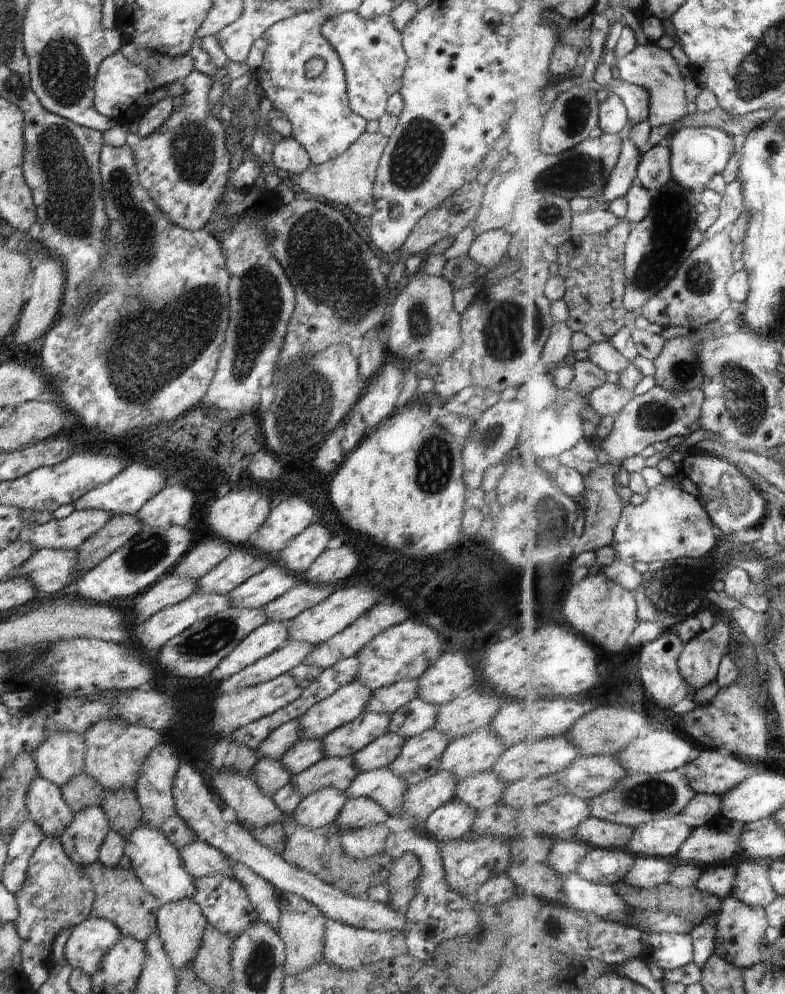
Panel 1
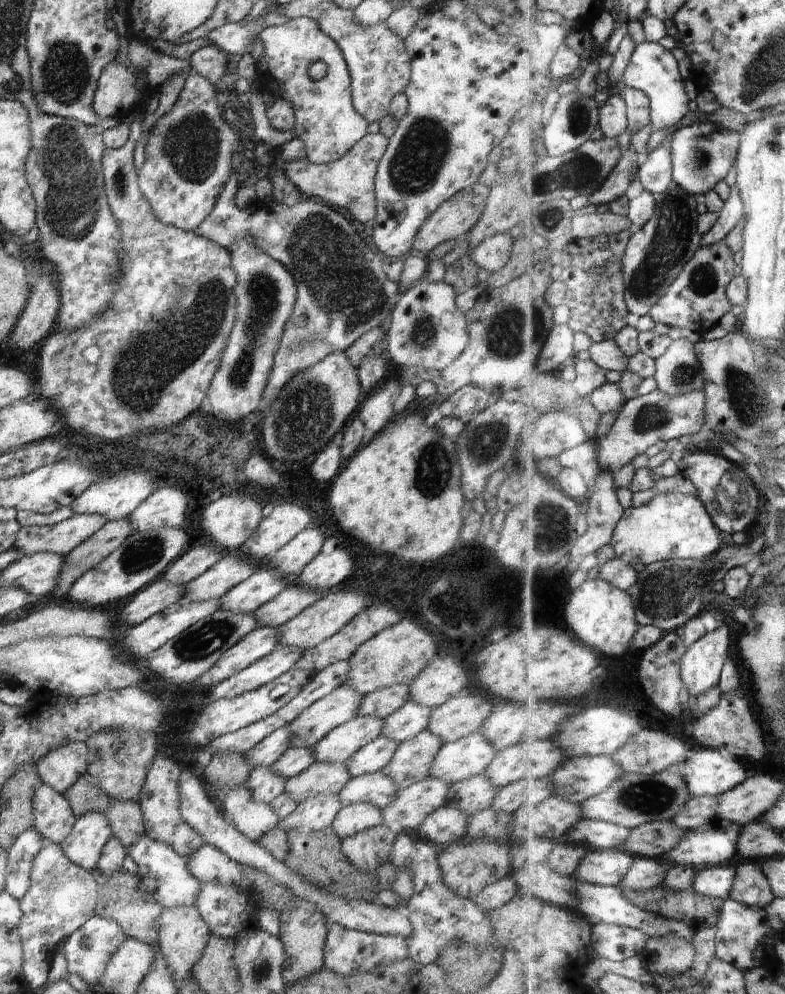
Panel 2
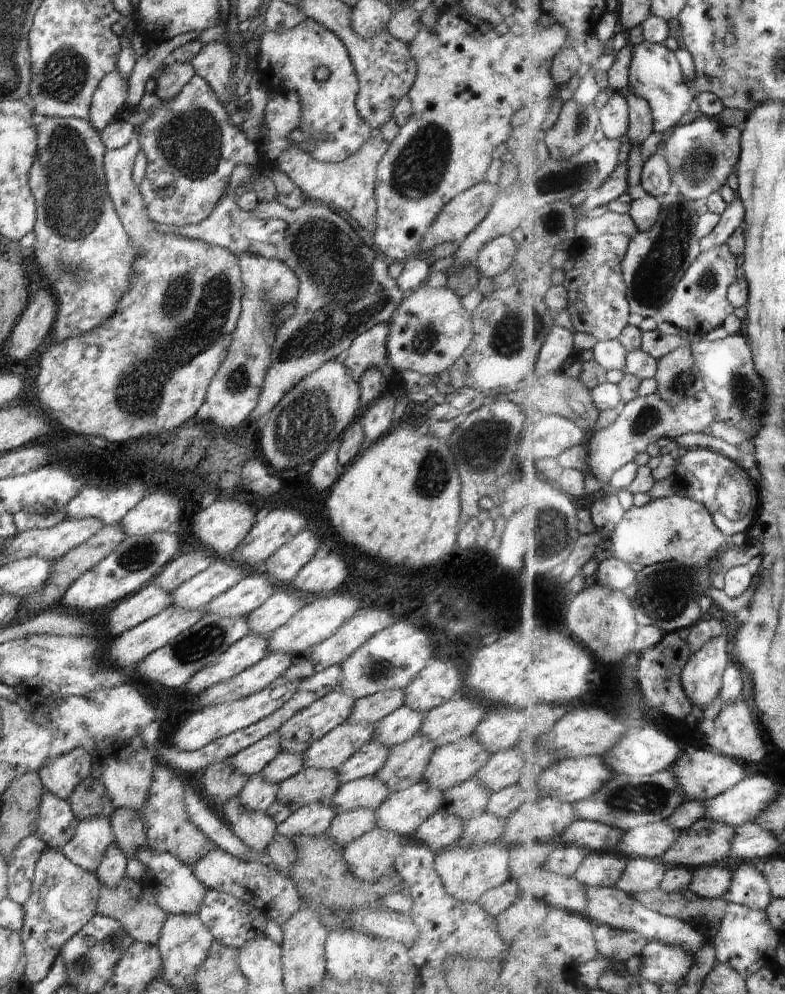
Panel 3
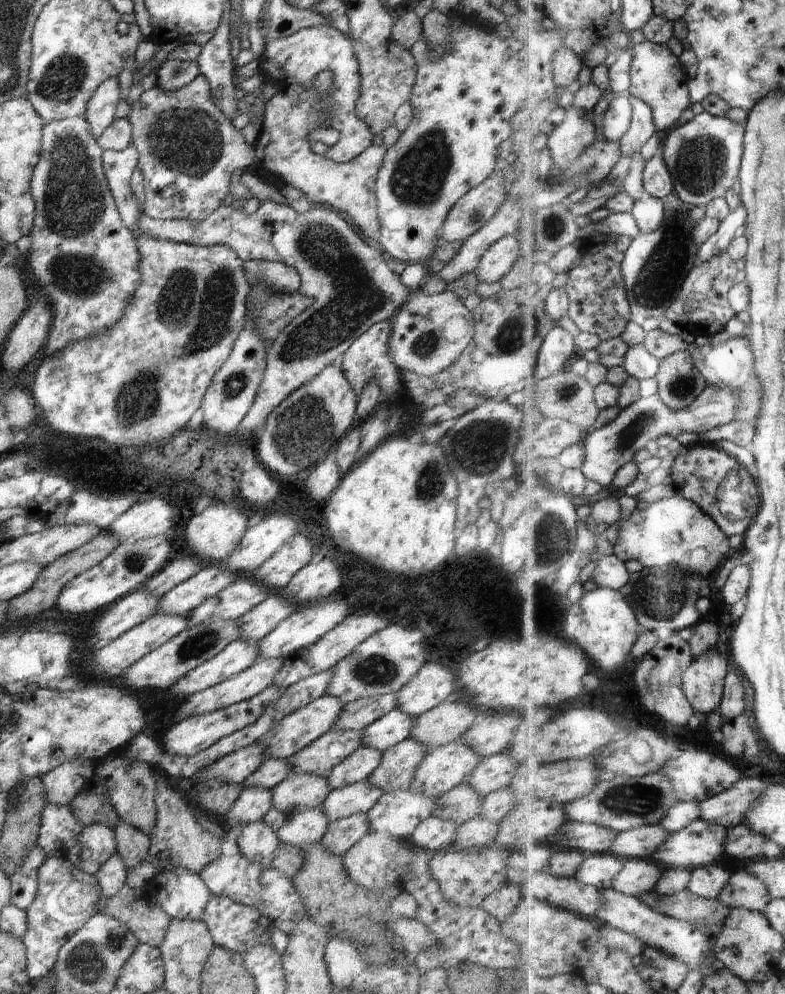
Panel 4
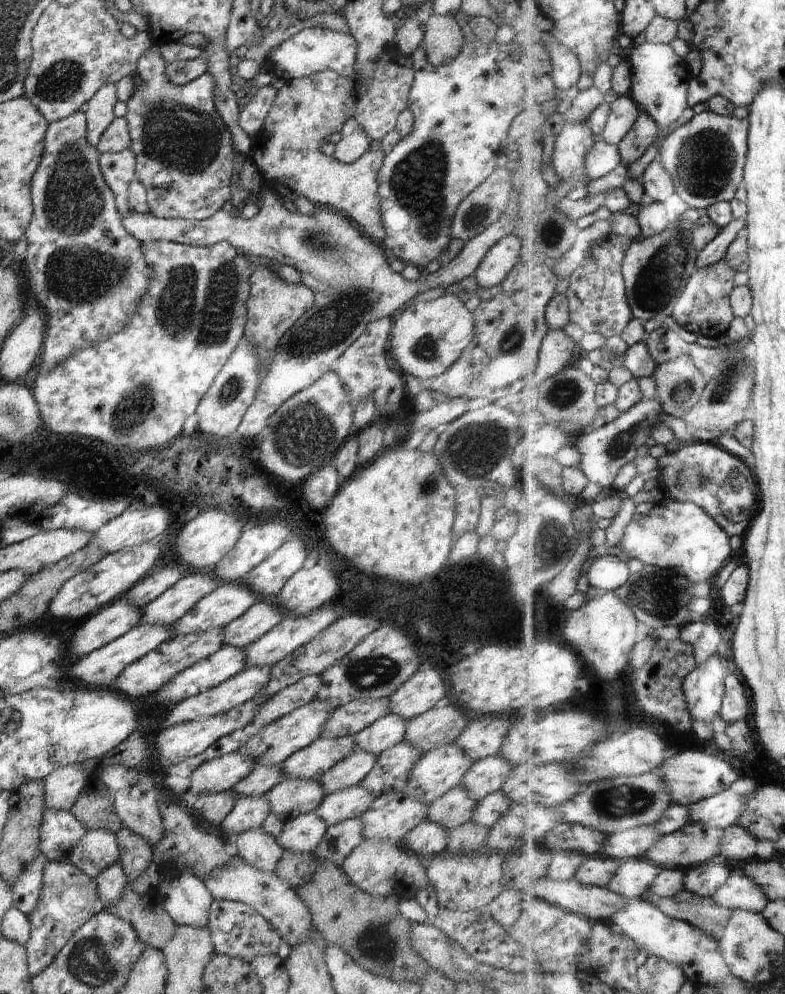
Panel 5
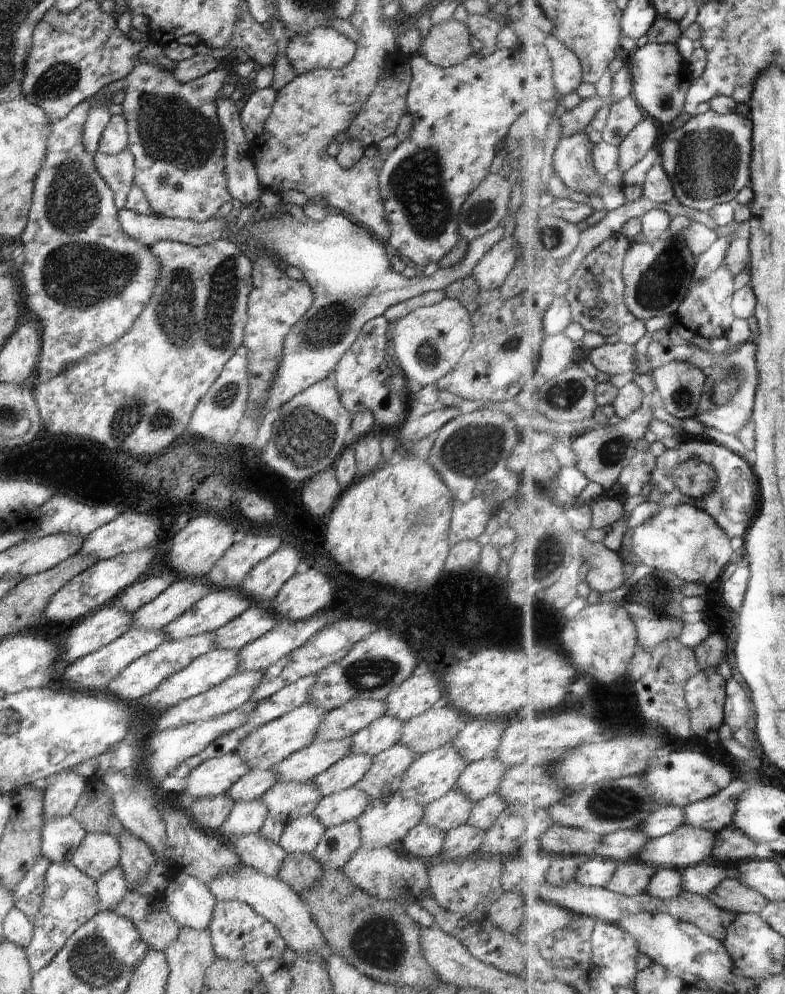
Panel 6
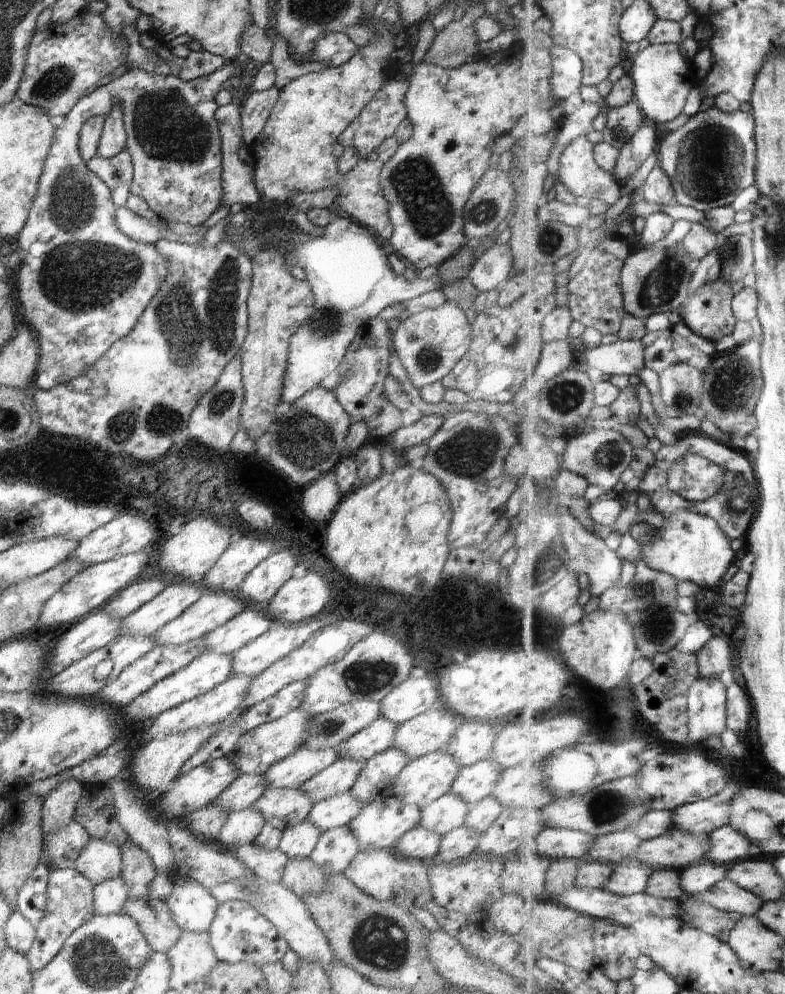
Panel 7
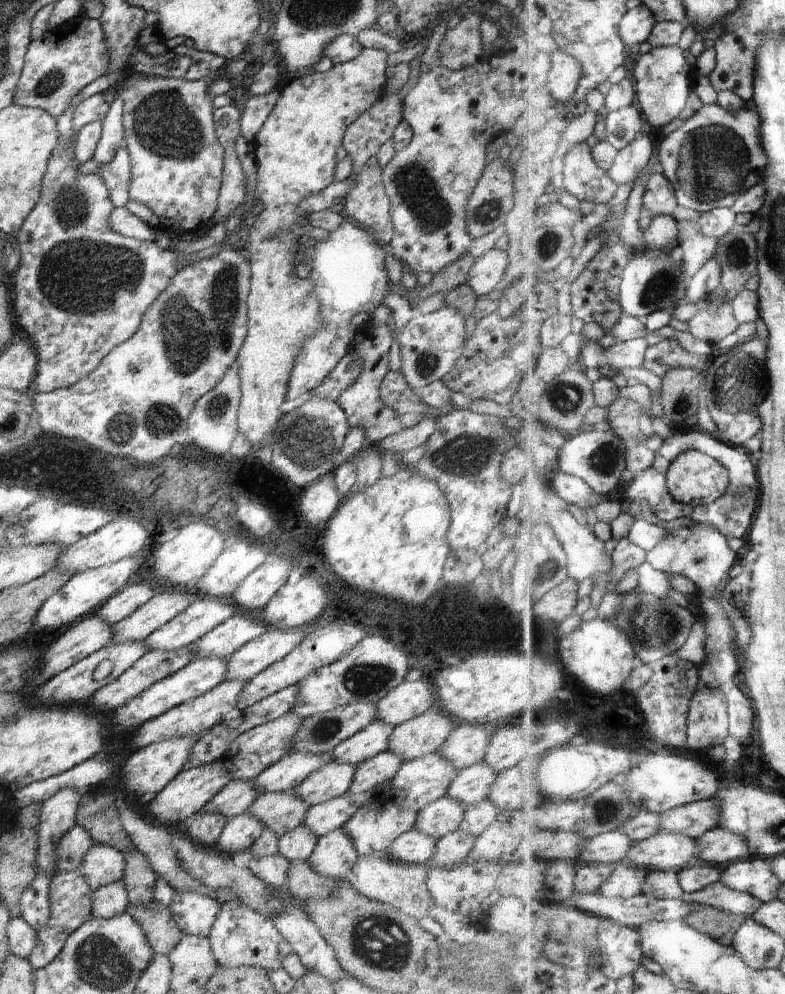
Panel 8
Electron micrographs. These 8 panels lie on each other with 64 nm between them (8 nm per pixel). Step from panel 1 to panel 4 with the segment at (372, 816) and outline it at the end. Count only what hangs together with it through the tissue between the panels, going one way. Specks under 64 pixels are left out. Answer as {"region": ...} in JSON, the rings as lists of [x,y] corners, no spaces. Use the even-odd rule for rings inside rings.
{"region":[[[366,813],[350,815],[343,819],[330,821],[326,834],[323,834],[320,842],[324,850],[331,855],[340,858],[352,848],[362,837],[369,832],[369,820]]]}

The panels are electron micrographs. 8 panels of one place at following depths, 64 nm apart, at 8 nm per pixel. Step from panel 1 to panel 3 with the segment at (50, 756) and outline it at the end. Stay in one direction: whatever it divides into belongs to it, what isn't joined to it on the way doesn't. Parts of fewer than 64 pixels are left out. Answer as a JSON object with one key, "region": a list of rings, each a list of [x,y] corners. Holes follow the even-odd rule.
{"region":[[[75,748],[48,763],[38,774],[46,791],[66,801],[80,781],[91,776],[91,754],[83,748]]]}

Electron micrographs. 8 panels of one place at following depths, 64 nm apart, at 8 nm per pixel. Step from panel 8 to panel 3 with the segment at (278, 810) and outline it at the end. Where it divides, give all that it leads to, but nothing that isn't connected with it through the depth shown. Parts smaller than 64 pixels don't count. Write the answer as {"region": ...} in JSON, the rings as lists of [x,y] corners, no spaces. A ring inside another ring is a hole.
{"region":[[[304,768],[278,784],[277,800],[293,813],[301,806],[330,799],[340,784],[334,769]]]}

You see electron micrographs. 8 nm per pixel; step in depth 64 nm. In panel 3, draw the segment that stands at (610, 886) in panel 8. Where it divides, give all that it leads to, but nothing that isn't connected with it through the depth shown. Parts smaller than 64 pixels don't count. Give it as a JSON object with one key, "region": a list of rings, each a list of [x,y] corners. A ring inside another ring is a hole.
{"region":[[[634,858],[626,870],[626,876],[618,882],[618,888],[626,892],[648,892],[662,884],[664,874],[668,872],[666,864],[650,858]]]}

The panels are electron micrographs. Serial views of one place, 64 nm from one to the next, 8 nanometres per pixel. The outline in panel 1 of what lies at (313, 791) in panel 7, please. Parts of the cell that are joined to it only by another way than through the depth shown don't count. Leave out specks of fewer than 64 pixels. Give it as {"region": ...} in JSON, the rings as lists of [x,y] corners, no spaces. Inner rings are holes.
{"region":[[[384,733],[370,744],[361,748],[350,758],[357,767],[359,773],[389,767],[400,754],[405,740],[401,736],[392,733]]]}

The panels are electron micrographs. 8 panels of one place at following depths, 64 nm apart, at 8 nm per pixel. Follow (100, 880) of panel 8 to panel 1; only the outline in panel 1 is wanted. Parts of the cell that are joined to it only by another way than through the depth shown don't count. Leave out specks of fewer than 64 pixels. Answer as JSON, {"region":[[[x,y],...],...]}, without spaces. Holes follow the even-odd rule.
{"region":[[[86,807],[73,816],[59,839],[68,858],[78,866],[87,867],[98,862],[100,847],[110,830],[100,807]]]}

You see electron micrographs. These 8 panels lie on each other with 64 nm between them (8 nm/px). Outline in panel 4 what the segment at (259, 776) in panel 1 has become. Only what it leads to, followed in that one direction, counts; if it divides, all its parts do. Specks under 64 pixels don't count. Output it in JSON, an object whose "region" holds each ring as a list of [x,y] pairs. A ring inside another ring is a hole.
{"region":[[[244,787],[236,802],[225,814],[224,825],[233,827],[234,823],[255,823],[262,821],[266,813],[273,807],[270,789]]]}

